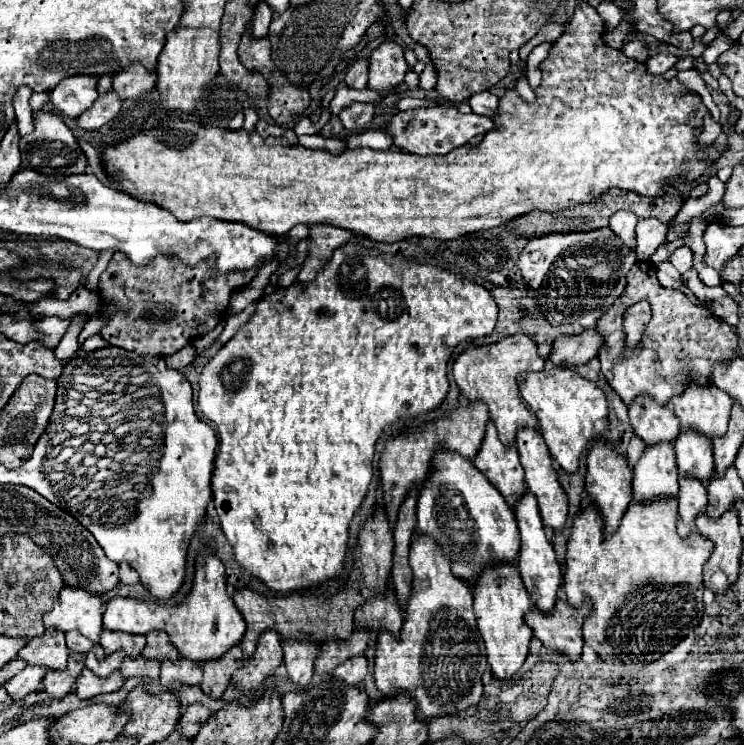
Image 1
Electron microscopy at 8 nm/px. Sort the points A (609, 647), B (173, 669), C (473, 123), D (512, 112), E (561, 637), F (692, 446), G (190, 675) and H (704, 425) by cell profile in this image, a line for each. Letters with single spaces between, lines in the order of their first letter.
A
B G
C
D
E
F
H

